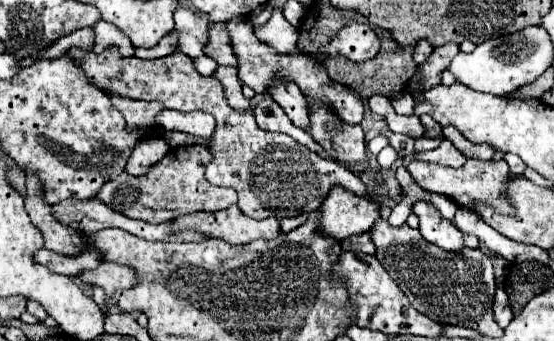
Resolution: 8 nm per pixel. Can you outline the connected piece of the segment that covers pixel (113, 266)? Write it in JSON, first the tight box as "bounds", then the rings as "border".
{"bounds":[79,263,137,299],"border":[[[101,263],[97,269],[93,271],[85,271],[79,275],[85,283],[91,283],[91,285],[99,285],[103,287],[107,299],[111,299],[111,295],[115,291],[123,291],[123,289],[129,289],[137,283],[137,277],[135,273],[129,269],[129,267],[121,267],[117,263]]]}

